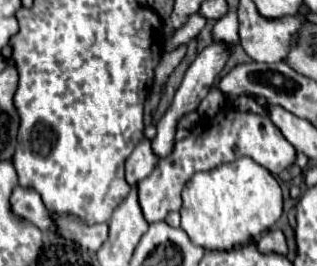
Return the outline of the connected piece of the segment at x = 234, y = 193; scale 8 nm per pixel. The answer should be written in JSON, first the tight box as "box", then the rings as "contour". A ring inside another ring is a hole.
{"box":[180,158,282,250],"contour":[[[240,158],[230,164],[222,164],[210,172],[196,172],[182,190],[182,224],[180,228],[190,236],[190,240],[204,250],[232,250],[236,244],[246,244],[264,230],[272,228],[282,216],[282,190],[278,180],[252,158]]]}

